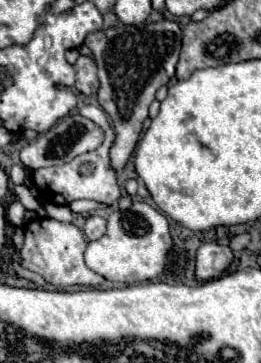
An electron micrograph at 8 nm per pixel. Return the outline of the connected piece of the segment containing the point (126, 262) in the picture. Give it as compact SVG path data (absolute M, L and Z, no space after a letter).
M146 201L132 203L126 211L114 211L108 217L108 231L102 239L90 241L86 249L86 265L108 281L120 281L126 285L142 283L158 277L164 271L166 255L172 249L172 235L168 219Z

